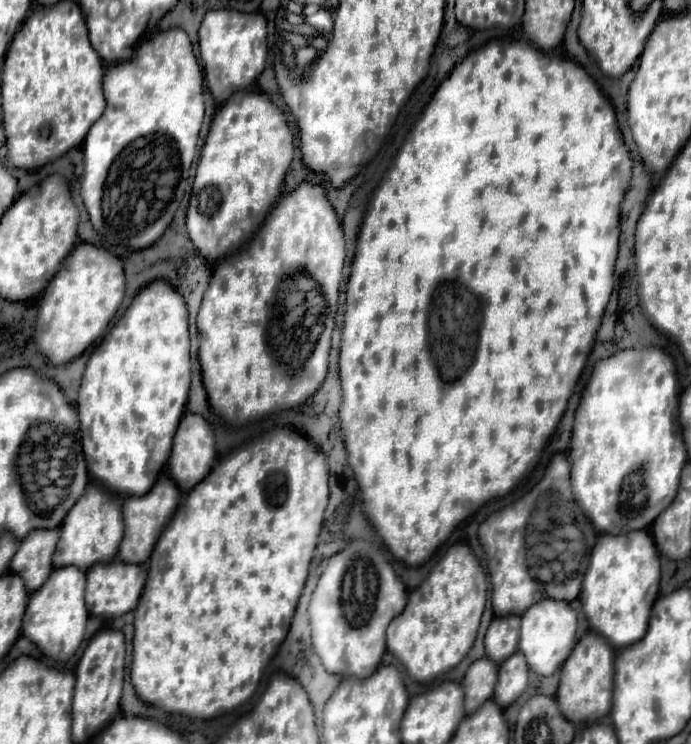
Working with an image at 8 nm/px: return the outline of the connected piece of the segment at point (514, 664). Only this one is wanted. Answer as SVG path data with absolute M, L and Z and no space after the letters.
M514 653L498 671L498 683L494 691L494 703L502 709L512 705L526 689L528 683L528 665L522 653Z

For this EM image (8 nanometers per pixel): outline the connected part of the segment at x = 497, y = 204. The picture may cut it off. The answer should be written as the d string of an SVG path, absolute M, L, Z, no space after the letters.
M490 41L482 49L470 53L442 81L442 85L434 93L432 101L428 103L426 111L422 113L422 117L418 119L418 123L414 125L414 129L406 137L406 143L402 145L400 153L394 161L394 167L390 169L390 173L386 175L386 179L382 181L378 191L374 193L374 199L372 199L372 203L364 215L364 221L362 221L362 229L360 229L358 243L356 243L356 255L352 261L348 291L346 291L346 315L344 315L346 319L344 319L342 349L340 349L340 381L342 381L342 405L340 405L340 425L342 427L340 429L342 429L346 451L348 451L348 463L354 471L354 477L356 477L358 487L360 487L360 495L362 495L362 503L364 503L364 515L368 517L368 521L372 523L376 533L382 537L384 545L392 551L392 555L398 561L402 561L404 565L408 565L408 567L422 565L426 559L430 559L436 553L436 549L450 537L450 533L462 521L466 521L472 513L476 513L486 501L508 495L540 463L544 447L550 441L552 433L556 431L556 427L558 427L558 423L566 411L568 399L574 391L574 385L576 385L576 381L578 381L578 377L586 365L588 353L592 351L592 345L594 345L596 331L600 327L600 319L602 319L604 309L608 305L608 299L614 291L614 261L618 255L618 239L620 239L620 203L624 199L630 177L632 177L632 159L628 155L628 149L622 143L622 133L616 125L614 107L604 99L598 85L574 61L560 59L558 55L546 55L524 41Z

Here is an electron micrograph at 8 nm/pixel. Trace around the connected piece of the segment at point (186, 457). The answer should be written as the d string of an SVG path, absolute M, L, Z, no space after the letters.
M186 413L178 425L178 431L174 435L174 445L172 445L172 455L170 455L170 461L168 461L168 471L170 471L170 477L174 479L174 483L178 483L180 491L192 491L212 469L212 463L214 463L214 455L216 455L216 449L214 449L214 435L208 427L208 423L200 417L200 415L192 415L192 413Z

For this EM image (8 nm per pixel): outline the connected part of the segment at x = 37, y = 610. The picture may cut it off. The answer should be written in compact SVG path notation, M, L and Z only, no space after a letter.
M62 567L54 569L48 581L38 591L30 593L22 635L54 661L68 661L84 641L88 621L88 611L84 605L84 587L86 587L84 571L78 571L78 567Z

